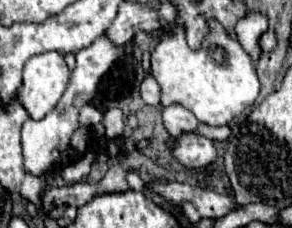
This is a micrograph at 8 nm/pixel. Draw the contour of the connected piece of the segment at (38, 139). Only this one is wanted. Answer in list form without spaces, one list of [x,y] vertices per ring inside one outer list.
[[[100,36],[90,44],[88,48],[82,48],[76,54],[76,68],[72,72],[70,84],[62,96],[62,100],[56,104],[56,108],[44,116],[42,120],[28,118],[22,126],[22,156],[24,156],[24,170],[32,176],[44,176],[48,170],[52,170],[52,164],[60,158],[60,152],[64,152],[70,146],[70,138],[74,130],[78,128],[78,112],[84,104],[88,104],[94,94],[100,78],[108,72],[112,62],[118,58],[120,50],[106,40],[106,36]]]

